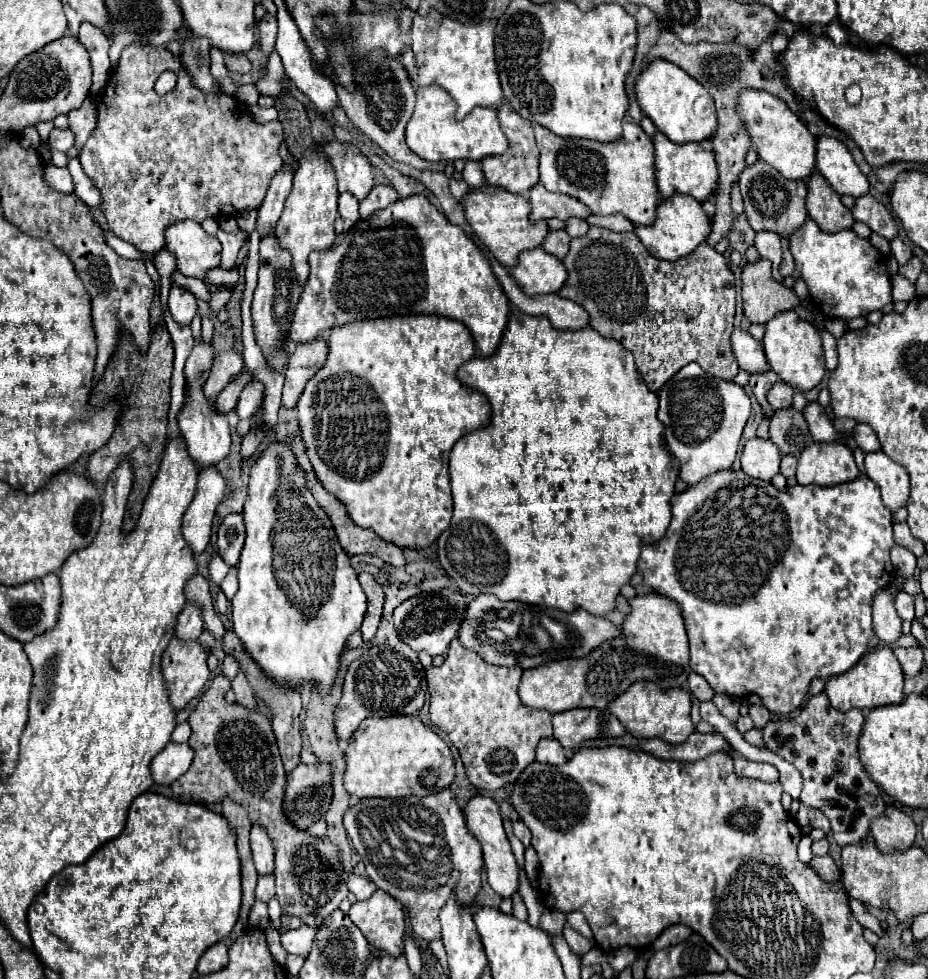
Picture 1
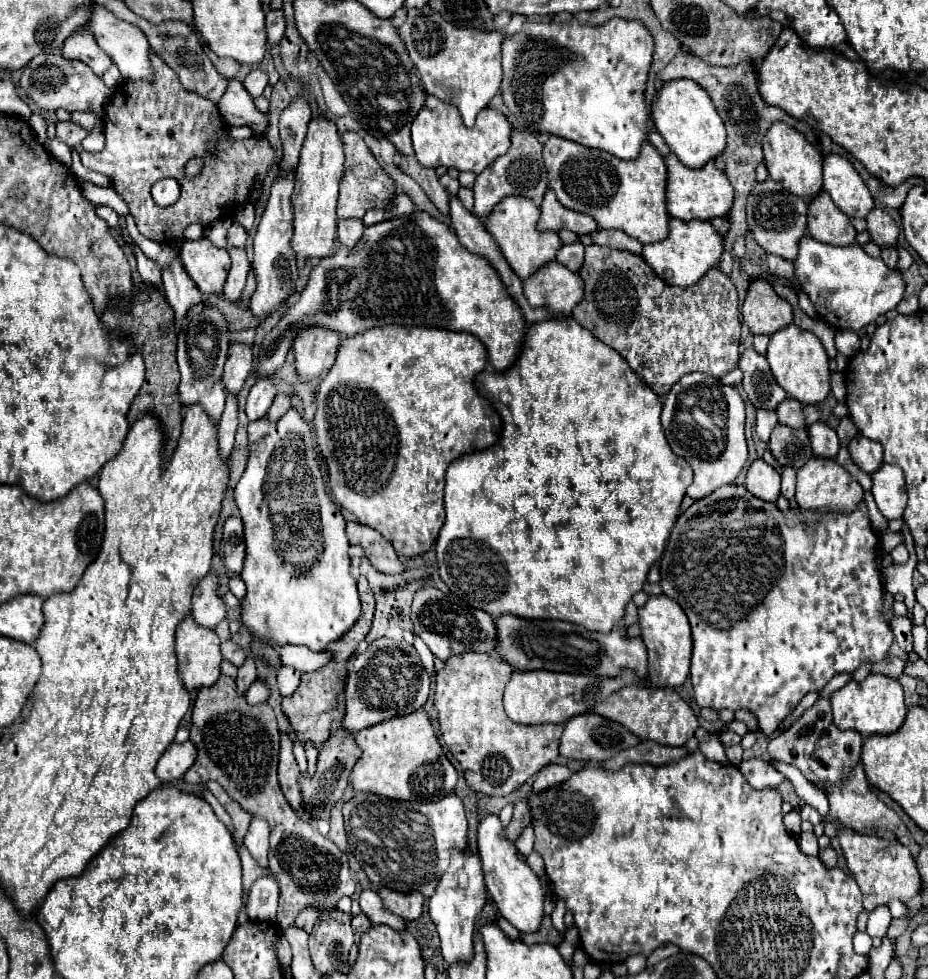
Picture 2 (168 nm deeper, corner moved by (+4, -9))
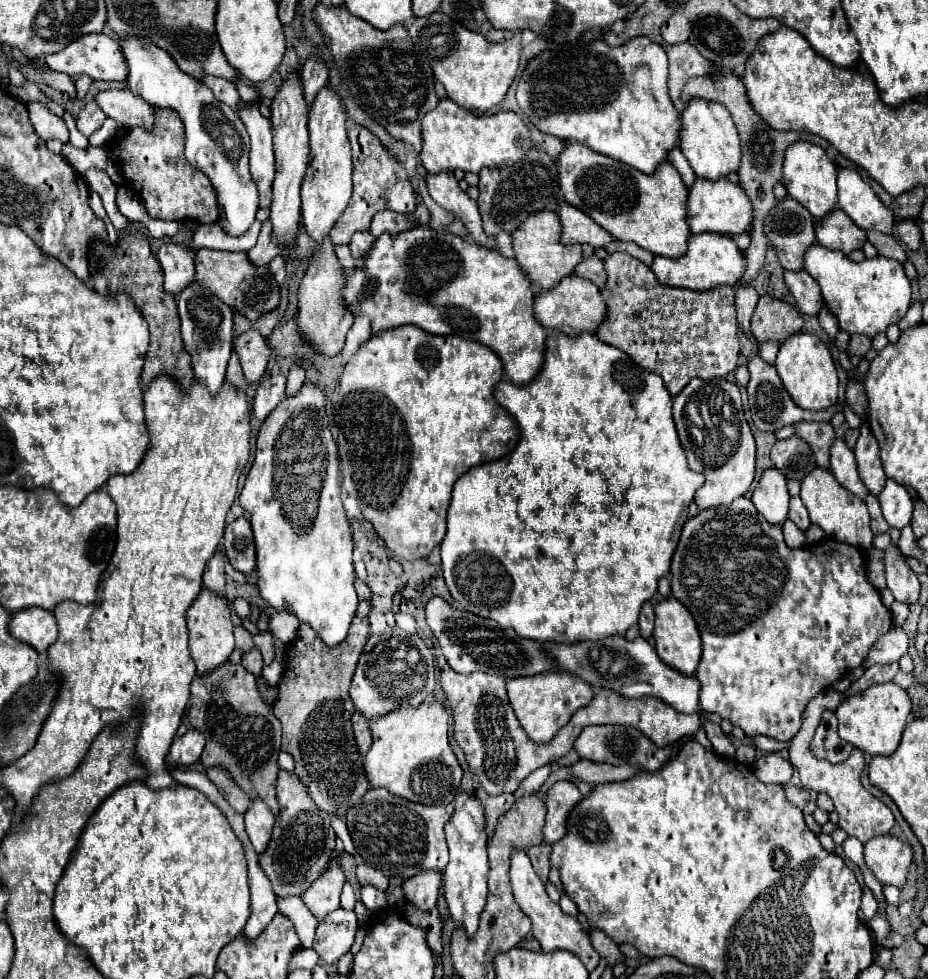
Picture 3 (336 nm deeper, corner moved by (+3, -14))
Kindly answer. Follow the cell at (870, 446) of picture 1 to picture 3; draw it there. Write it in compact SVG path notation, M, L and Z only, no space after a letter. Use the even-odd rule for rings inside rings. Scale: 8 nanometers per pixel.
M867 424L861 426L861 436L853 448L855 460L857 460L857 470L861 482L867 486L871 494L879 494L885 486L885 472L881 466L881 456L879 456L879 444L873 438L873 432L869 430Z

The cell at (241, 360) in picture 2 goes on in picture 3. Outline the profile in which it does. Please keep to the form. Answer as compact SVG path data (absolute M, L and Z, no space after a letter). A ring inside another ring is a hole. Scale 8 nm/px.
M247 330L235 340L235 352L239 356L243 374L249 384L257 382L269 362L269 346L257 330Z

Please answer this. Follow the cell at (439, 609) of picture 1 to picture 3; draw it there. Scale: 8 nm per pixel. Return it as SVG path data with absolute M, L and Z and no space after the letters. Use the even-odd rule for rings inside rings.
M433 596L427 602L425 620L437 644L441 646L447 664L459 674L485 672L503 678L519 678L519 676L533 676L533 674L555 670L555 664L545 656L543 646L539 642L521 638L515 634L513 628L501 628L497 622L489 618L481 618L471 612L457 610L441 596Z

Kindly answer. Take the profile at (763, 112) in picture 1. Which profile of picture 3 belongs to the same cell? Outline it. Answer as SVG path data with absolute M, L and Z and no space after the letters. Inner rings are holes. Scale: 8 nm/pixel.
M793 142L785 150L783 160L783 186L791 198L801 202L815 218L823 218L837 206L837 166L827 158L821 146L809 142Z

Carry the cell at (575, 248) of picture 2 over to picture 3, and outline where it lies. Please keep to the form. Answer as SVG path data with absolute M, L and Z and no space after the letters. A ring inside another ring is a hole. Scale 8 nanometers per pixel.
M589 256L589 258L583 258L577 266L575 266L575 274L581 276L581 278L587 278L591 280L593 284L597 284L599 288L605 284L605 268L603 268L603 260L599 260L597 256Z

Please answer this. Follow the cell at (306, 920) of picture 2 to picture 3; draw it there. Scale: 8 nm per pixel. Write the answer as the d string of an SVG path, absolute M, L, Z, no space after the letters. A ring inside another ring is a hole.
M333 866L333 870L329 870L329 874L325 874L325 878L315 880L313 886L309 890L305 890L305 894L301 896L305 906L309 908L309 912L319 922L329 912L339 908L339 894L341 894L343 884L345 884L343 868L341 866Z

